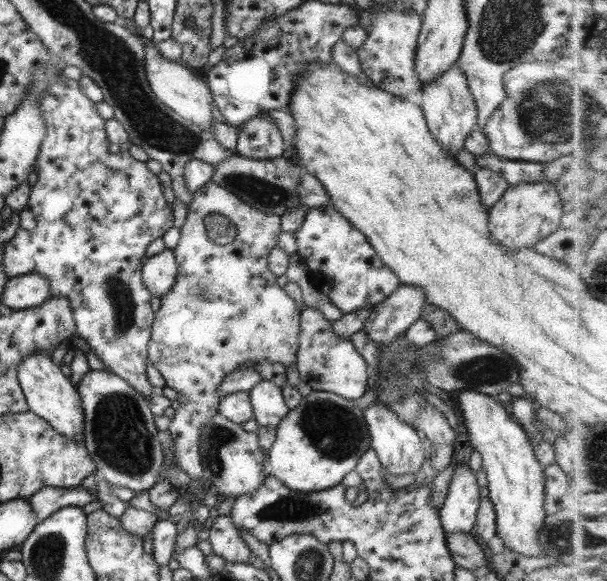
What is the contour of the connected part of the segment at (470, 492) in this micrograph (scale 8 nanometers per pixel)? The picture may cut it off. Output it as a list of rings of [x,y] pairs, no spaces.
[[[466,465],[453,469],[447,496],[439,508],[439,521],[444,534],[471,533],[480,502],[474,474]]]

